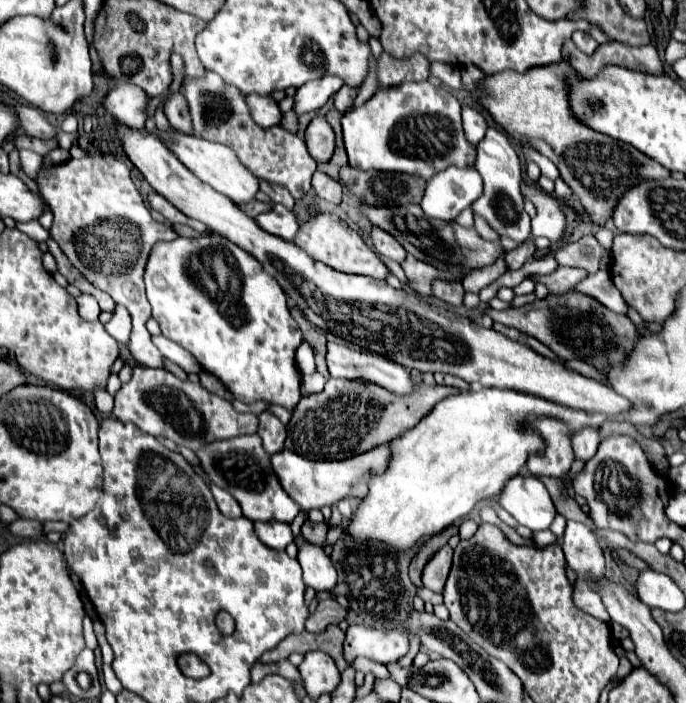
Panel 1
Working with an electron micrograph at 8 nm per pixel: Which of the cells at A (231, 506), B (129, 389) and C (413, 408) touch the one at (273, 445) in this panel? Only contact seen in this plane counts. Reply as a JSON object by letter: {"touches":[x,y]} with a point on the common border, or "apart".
{"A":"apart","B":{"touches":[258,424]},"C":{"touches":[286,436]}}

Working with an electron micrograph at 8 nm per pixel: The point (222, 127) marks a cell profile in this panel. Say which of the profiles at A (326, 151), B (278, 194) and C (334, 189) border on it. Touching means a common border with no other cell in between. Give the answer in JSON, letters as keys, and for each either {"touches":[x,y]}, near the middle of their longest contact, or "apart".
{"A":{"touches":[308,152]},"B":{"touches":[280,184]},"C":{"touches":[311,179]}}

